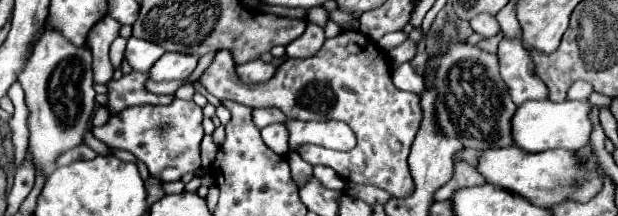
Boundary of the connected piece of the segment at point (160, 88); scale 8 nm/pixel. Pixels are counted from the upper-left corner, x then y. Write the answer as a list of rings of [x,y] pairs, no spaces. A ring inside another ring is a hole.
[[[148,80],[148,90],[150,92],[154,92],[154,94],[174,94],[180,86],[184,86],[184,84],[192,84],[190,80],[172,80],[172,82],[168,82],[168,80],[164,80],[164,82],[154,82],[154,80]]]

